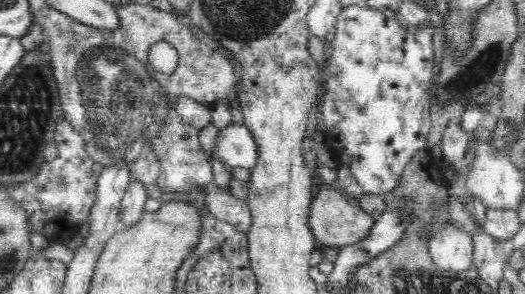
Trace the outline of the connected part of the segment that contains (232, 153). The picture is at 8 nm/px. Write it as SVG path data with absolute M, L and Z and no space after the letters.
M230 124L219 132L215 153L228 167L252 171L257 166L258 148L246 125Z

